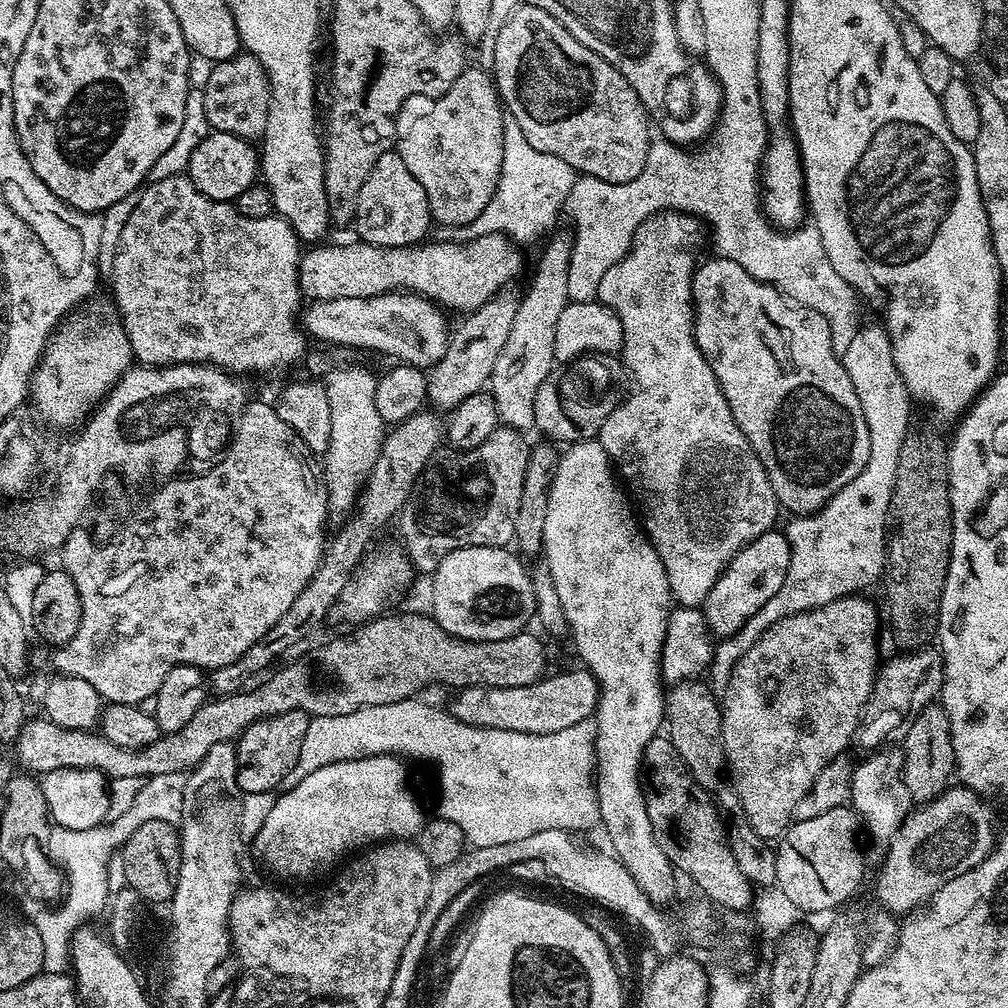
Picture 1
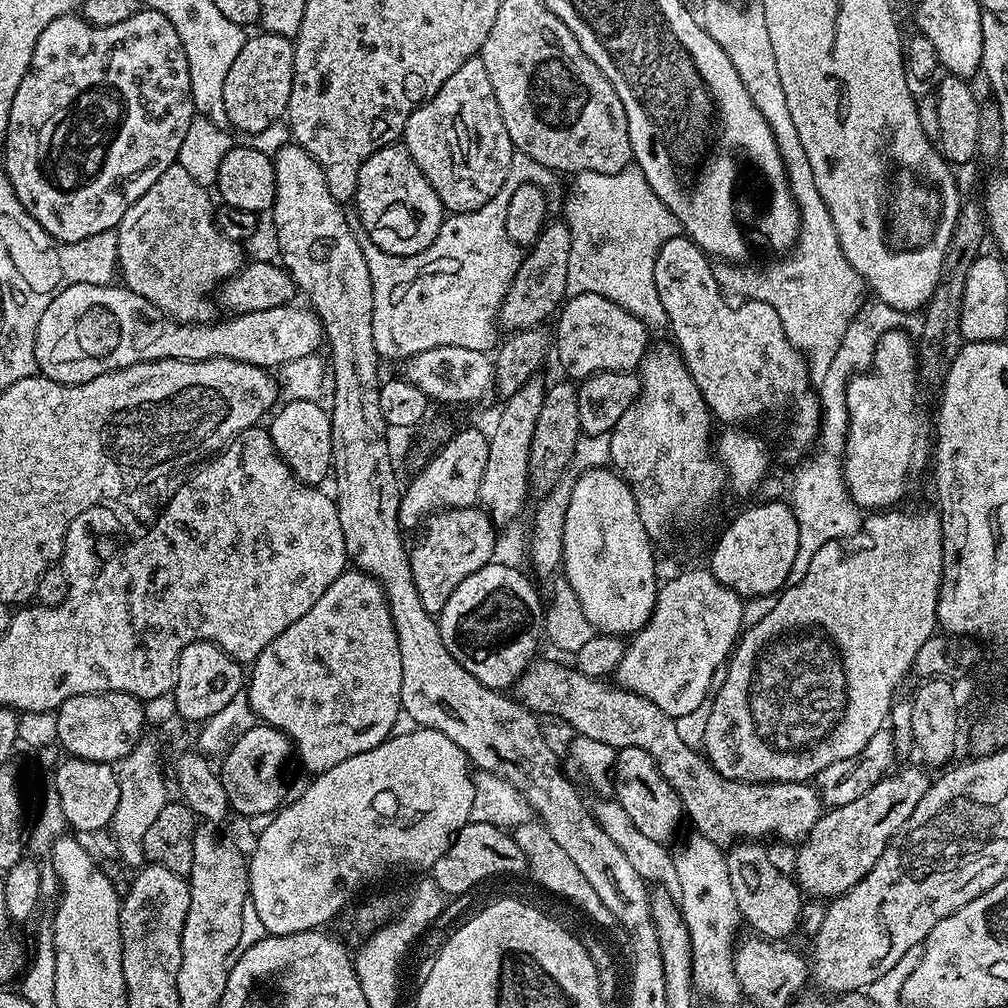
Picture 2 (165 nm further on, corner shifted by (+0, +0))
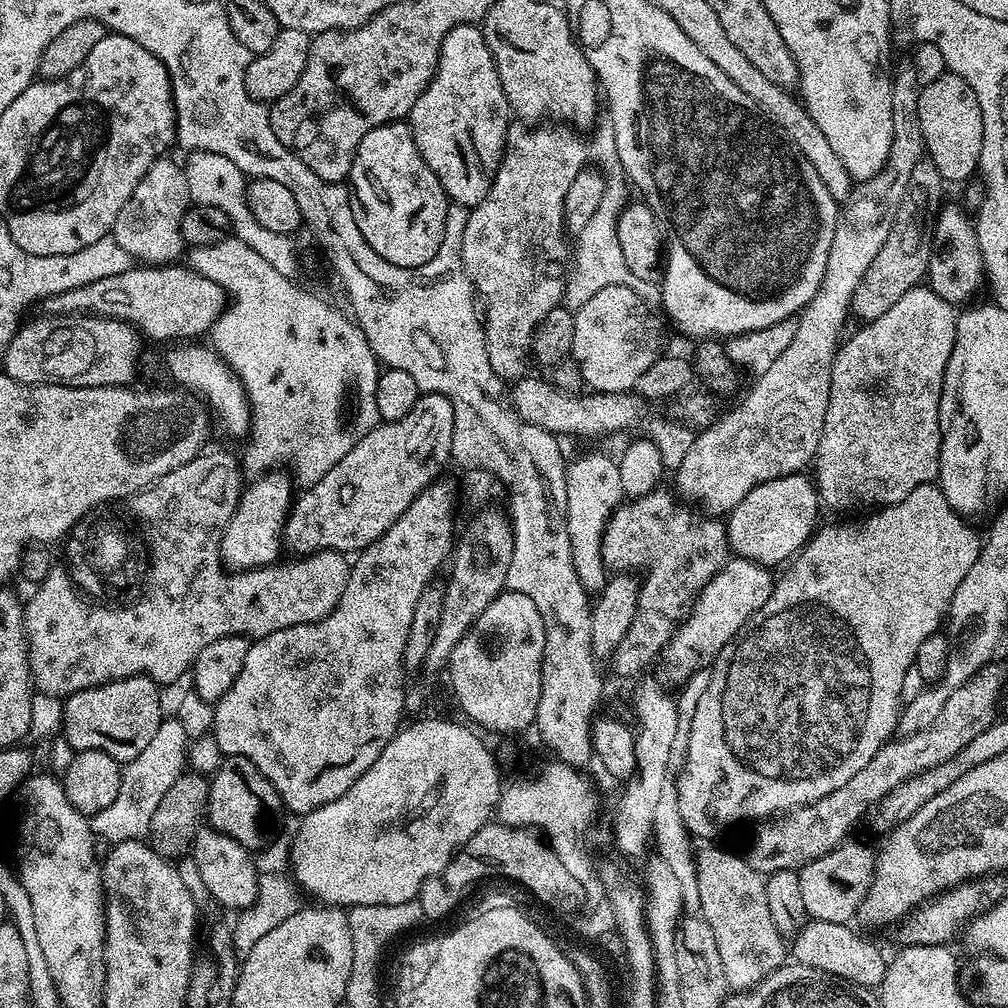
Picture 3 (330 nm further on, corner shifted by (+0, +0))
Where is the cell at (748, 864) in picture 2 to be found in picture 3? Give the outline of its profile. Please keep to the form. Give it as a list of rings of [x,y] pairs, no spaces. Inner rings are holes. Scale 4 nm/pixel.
[[[809,919],[804,929],[791,941],[790,952],[797,964],[822,970],[827,976],[846,978],[858,986],[873,990],[879,989],[888,969],[888,960],[880,953],[879,946],[863,940],[847,923]]]

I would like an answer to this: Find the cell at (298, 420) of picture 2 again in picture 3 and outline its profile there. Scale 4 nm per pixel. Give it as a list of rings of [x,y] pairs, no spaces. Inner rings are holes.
[[[269,470],[262,476],[255,477],[252,485],[245,487],[240,493],[240,501],[230,518],[230,522],[224,527],[224,533],[220,539],[220,558],[225,569],[234,572],[247,572],[250,568],[262,568],[271,566],[281,559],[282,537],[284,524],[288,520],[288,511],[292,508],[294,499],[294,480],[287,471]]]

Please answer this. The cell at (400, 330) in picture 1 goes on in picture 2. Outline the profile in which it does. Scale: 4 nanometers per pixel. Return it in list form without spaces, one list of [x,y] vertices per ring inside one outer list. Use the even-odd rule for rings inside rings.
[[[115,283],[75,284],[62,289],[52,299],[50,306],[46,306],[46,314],[38,318],[38,330],[34,334],[34,358],[39,375],[59,384],[90,382],[107,372],[151,360],[209,360],[225,356],[259,368],[279,370],[298,358],[317,355],[325,343],[324,327],[311,307],[292,307],[291,303],[287,303],[274,310],[232,314],[227,317],[229,320],[225,324],[182,324],[165,316],[162,309],[142,298],[142,294],[134,294],[129,288]]]

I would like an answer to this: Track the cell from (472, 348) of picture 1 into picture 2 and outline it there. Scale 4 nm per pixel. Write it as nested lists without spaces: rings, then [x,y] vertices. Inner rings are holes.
[[[563,219],[554,220],[545,223],[542,231],[523,253],[518,270],[500,304],[498,324],[501,329],[508,328],[509,333],[543,325],[543,320],[548,315],[551,317],[566,299],[566,270],[570,270],[572,234]]]

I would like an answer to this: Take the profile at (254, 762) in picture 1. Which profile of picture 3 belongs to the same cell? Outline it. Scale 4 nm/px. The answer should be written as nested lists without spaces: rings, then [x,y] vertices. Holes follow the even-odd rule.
[[[230,756],[220,761],[208,786],[208,810],[206,820],[216,831],[234,838],[242,847],[249,850],[268,848],[278,832],[278,825],[270,822],[270,816],[282,816],[282,808],[272,808],[258,796],[244,778],[244,772],[250,772],[248,766],[254,766],[245,756]]]

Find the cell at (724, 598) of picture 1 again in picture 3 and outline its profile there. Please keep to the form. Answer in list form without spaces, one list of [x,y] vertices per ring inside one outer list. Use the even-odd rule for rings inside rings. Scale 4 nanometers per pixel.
[[[794,472],[762,482],[754,486],[754,490],[750,490],[750,494],[746,494],[732,512],[727,513],[728,546],[739,559],[753,560],[755,564],[772,570],[775,564],[791,561],[812,539],[818,524],[816,515],[822,512],[822,505],[815,483],[806,477]]]

